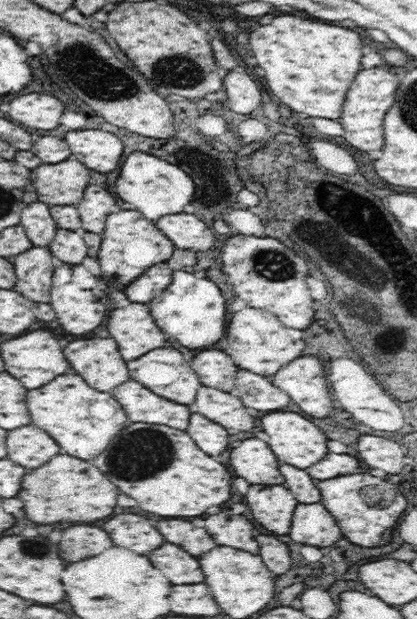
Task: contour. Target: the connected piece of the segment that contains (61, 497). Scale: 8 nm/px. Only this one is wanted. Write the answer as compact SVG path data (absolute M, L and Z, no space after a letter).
M59 453L57 457L53 457L49 463L45 463L43 467L29 471L23 481L21 481L21 491L19 491L19 499L23 499L23 509L27 513L27 517L37 523L37 525L61 525L61 523L89 523L93 525L99 519L105 517L113 517L113 511L117 507L117 497L119 497L119 487L115 487L101 471L99 467L95 467L91 461L85 459L77 459L73 455L65 455Z

